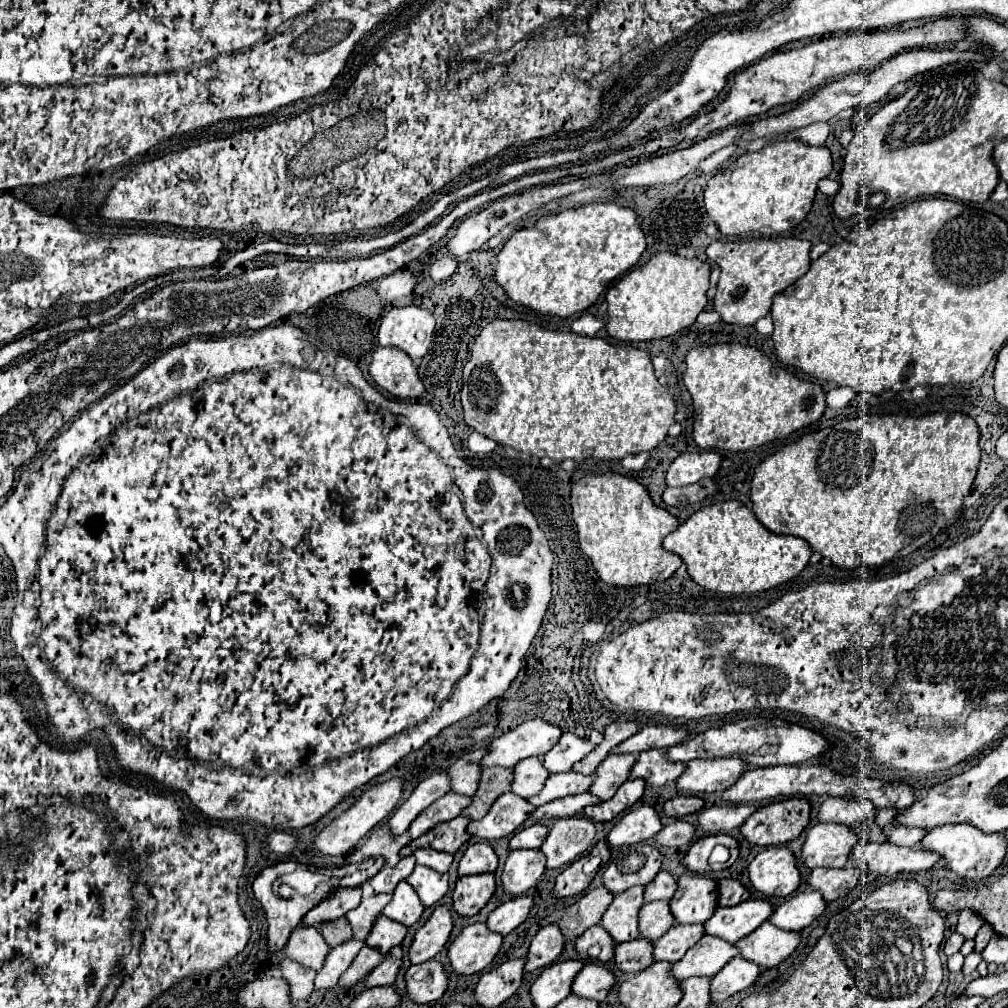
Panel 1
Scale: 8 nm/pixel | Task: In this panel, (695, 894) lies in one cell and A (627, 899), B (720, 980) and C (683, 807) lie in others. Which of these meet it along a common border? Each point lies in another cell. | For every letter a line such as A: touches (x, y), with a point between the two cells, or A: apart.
A: apart
B: apart
C: apart

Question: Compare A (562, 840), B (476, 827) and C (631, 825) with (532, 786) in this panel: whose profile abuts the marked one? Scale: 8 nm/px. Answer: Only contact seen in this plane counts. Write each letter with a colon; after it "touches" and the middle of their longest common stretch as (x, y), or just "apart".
A: apart
B: touches (518, 795)
C: apart

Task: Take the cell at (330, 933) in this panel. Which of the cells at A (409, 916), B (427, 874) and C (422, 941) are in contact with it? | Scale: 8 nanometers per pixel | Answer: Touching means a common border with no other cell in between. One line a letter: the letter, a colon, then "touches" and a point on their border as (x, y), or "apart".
A: apart
B: apart
C: apart

